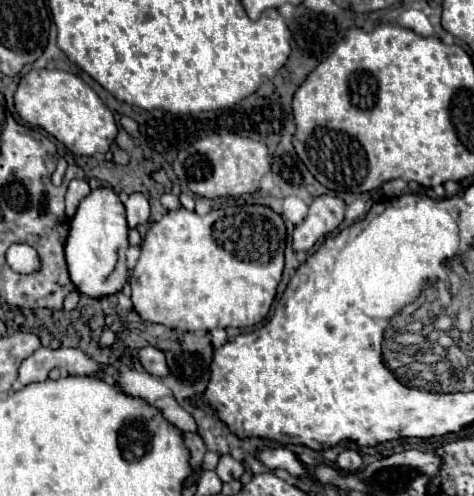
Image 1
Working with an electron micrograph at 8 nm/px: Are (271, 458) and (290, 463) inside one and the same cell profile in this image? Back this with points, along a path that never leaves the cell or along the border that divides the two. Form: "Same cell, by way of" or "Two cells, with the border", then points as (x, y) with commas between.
Same cell, by way of (281, 458)

